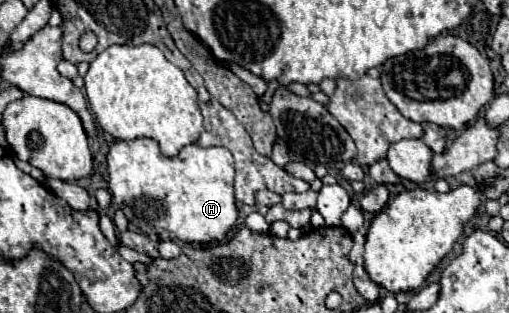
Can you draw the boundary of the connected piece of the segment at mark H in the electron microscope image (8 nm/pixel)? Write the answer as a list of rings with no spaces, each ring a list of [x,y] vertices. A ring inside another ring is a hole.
[[[151,138],[117,140],[107,154],[109,192],[113,202],[123,210],[129,224],[139,226],[141,218],[157,230],[169,230],[183,242],[213,242],[223,240],[237,220],[237,206],[233,196],[233,156],[227,148],[201,148],[197,144],[185,146],[175,158],[163,158],[159,144]]]

